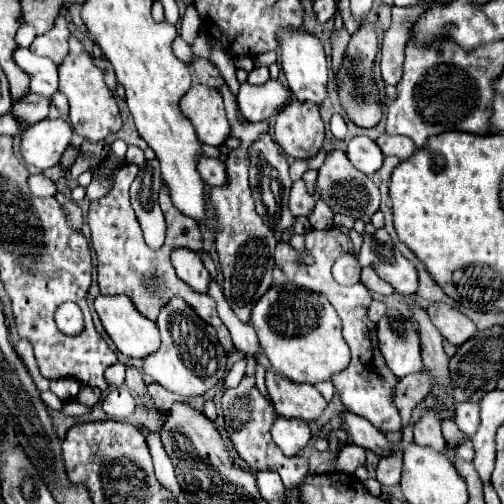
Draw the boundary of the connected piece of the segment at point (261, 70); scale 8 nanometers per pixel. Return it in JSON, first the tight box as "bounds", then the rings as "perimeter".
{"bounds":[247,67,269,85],"perimeter":[[[255,67],[247,79],[247,83],[251,83],[251,85],[263,85],[267,81],[269,81],[269,69],[267,67]]]}

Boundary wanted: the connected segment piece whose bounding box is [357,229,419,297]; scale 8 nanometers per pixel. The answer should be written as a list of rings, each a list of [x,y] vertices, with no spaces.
[[[385,229],[375,231],[375,235],[363,235],[363,247],[357,253],[357,259],[361,267],[373,267],[379,273],[379,277],[393,285],[397,293],[407,297],[417,293],[417,269],[397,251]]]

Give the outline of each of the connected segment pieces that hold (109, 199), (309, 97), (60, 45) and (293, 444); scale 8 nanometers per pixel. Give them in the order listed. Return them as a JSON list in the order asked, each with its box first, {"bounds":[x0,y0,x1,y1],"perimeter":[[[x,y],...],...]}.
[{"bounds":[89,163,233,355],"perimeter":[[[127,163],[127,165],[119,167],[113,175],[113,189],[105,197],[101,197],[99,201],[91,201],[91,207],[89,207],[91,243],[93,243],[93,249],[97,253],[101,295],[127,295],[133,301],[135,309],[139,309],[139,313],[145,315],[151,321],[157,319],[159,311],[173,297],[181,297],[205,323],[215,327],[221,345],[231,355],[233,353],[231,335],[229,335],[229,329],[223,325],[223,321],[217,315],[215,301],[209,295],[199,295],[193,289],[187,289],[187,285],[183,285],[183,281],[177,277],[177,273],[171,265],[171,253],[179,247],[191,249],[197,255],[203,251],[203,237],[201,237],[201,231],[199,231],[197,223],[191,221],[191,217],[183,217],[183,213],[179,213],[179,209],[175,209],[171,205],[167,187],[163,187],[159,203],[161,203],[165,223],[167,223],[165,243],[159,251],[149,249],[147,243],[143,241],[143,231],[141,231],[141,225],[135,217],[135,211],[129,203],[129,187],[131,187],[137,171],[139,171],[139,167],[133,165],[133,163]]]},{"bounds":[279,29,329,105],"perimeter":[[[283,29],[279,33],[279,47],[283,53],[283,71],[289,83],[291,93],[299,101],[311,101],[315,105],[321,105],[327,97],[327,81],[329,81],[329,71],[327,71],[327,57],[323,51],[323,45],[317,37],[305,33],[303,29]]]},{"bounds":[31,17,69,65],"perimeter":[[[59,17],[59,21],[55,23],[55,29],[51,29],[51,33],[39,35],[33,45],[31,51],[35,55],[43,55],[49,57],[55,65],[61,65],[61,61],[67,57],[69,53],[69,29],[65,23],[65,17]]]},{"bounds":[271,417,311,457],"perimeter":[[[279,417],[271,429],[275,445],[287,453],[287,457],[297,455],[311,439],[309,423],[303,419],[283,419]]]}]

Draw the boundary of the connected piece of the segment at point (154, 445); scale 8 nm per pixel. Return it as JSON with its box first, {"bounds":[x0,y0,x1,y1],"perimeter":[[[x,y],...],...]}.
{"bounds":[147,433,179,497],"perimeter":[[[149,433],[147,443],[149,443],[149,451],[151,451],[151,457],[153,457],[153,463],[155,463],[155,473],[161,481],[161,485],[165,485],[177,497],[179,495],[179,483],[177,483],[177,477],[175,477],[175,469],[171,465],[171,459],[167,457],[167,453],[161,445],[161,439],[155,433]]]}

